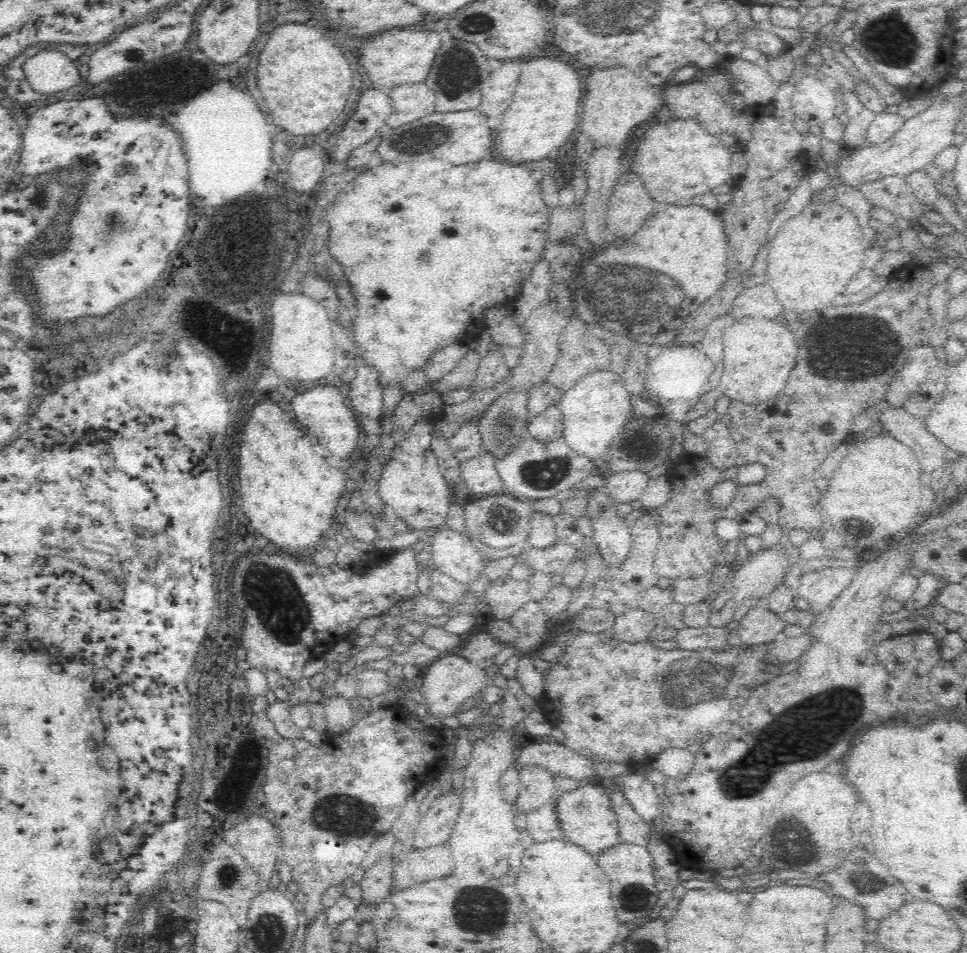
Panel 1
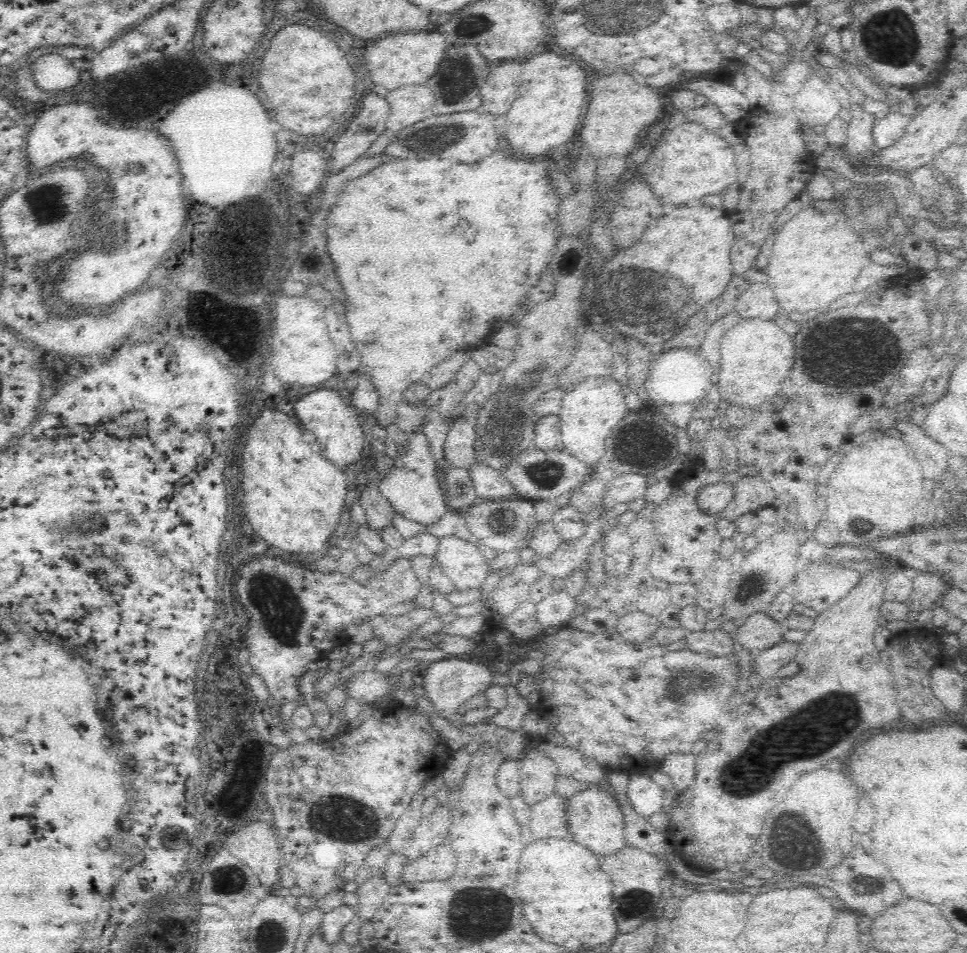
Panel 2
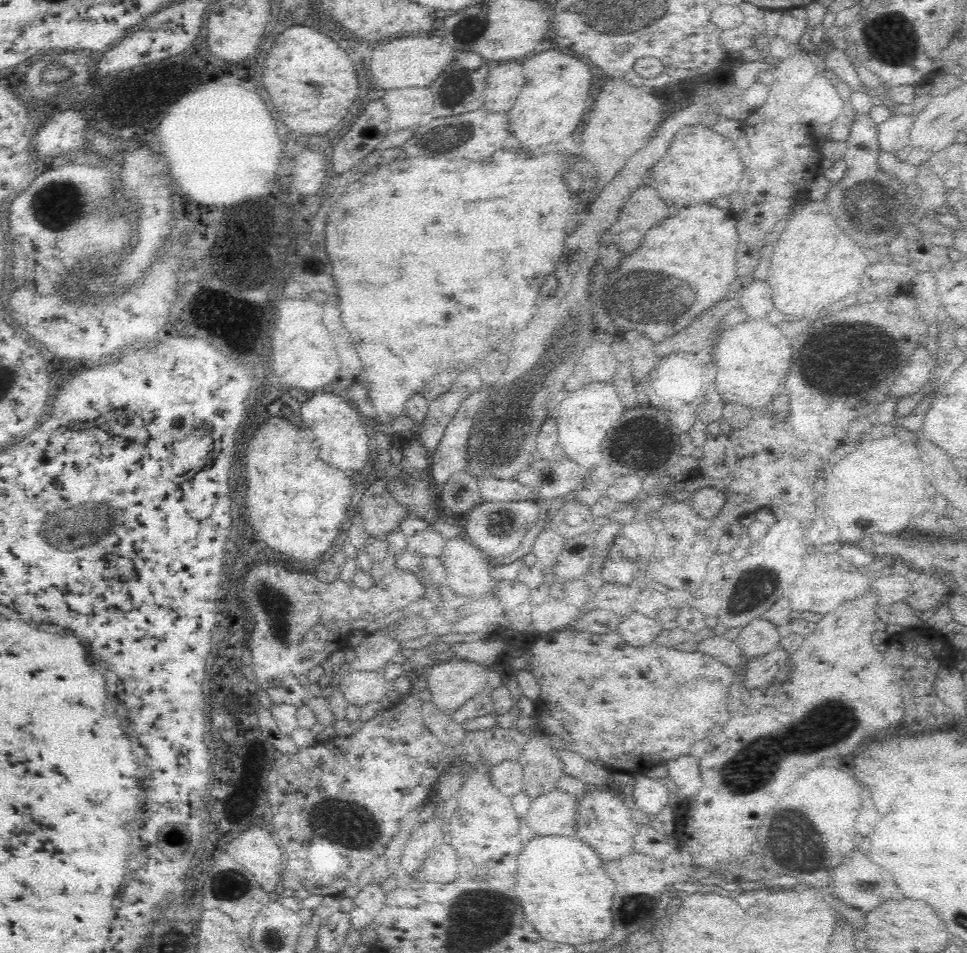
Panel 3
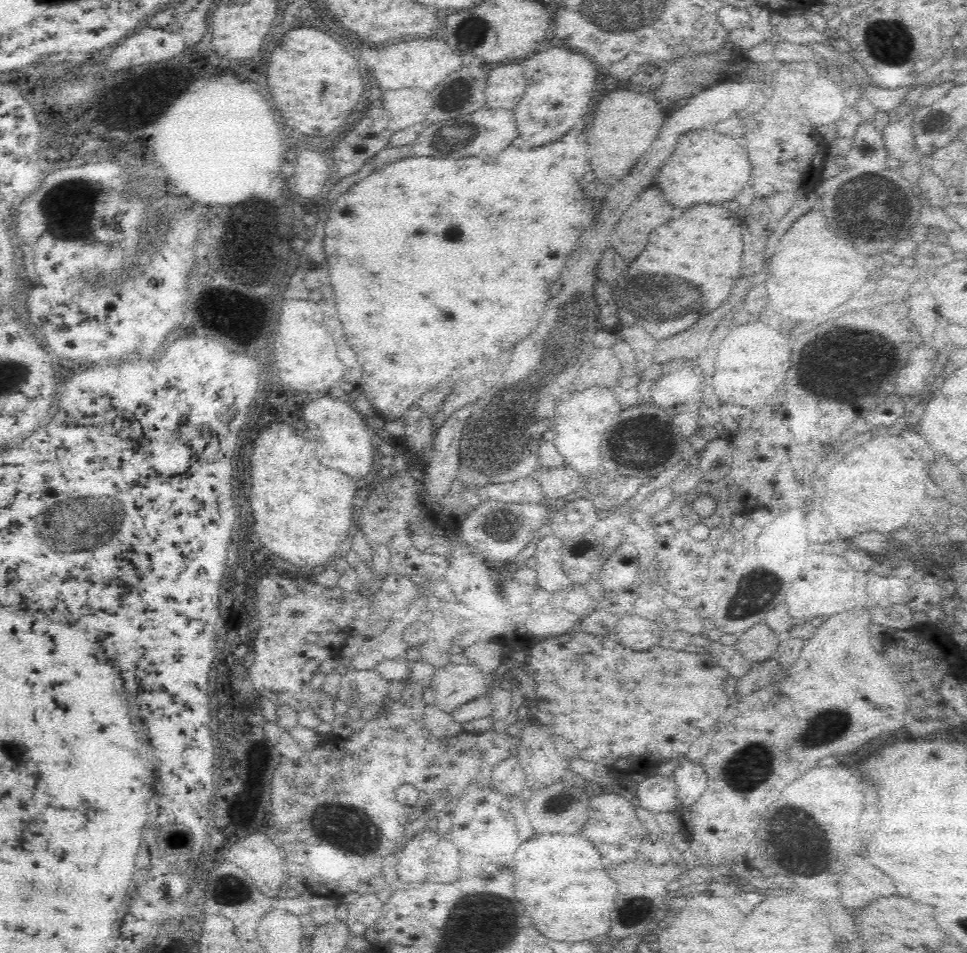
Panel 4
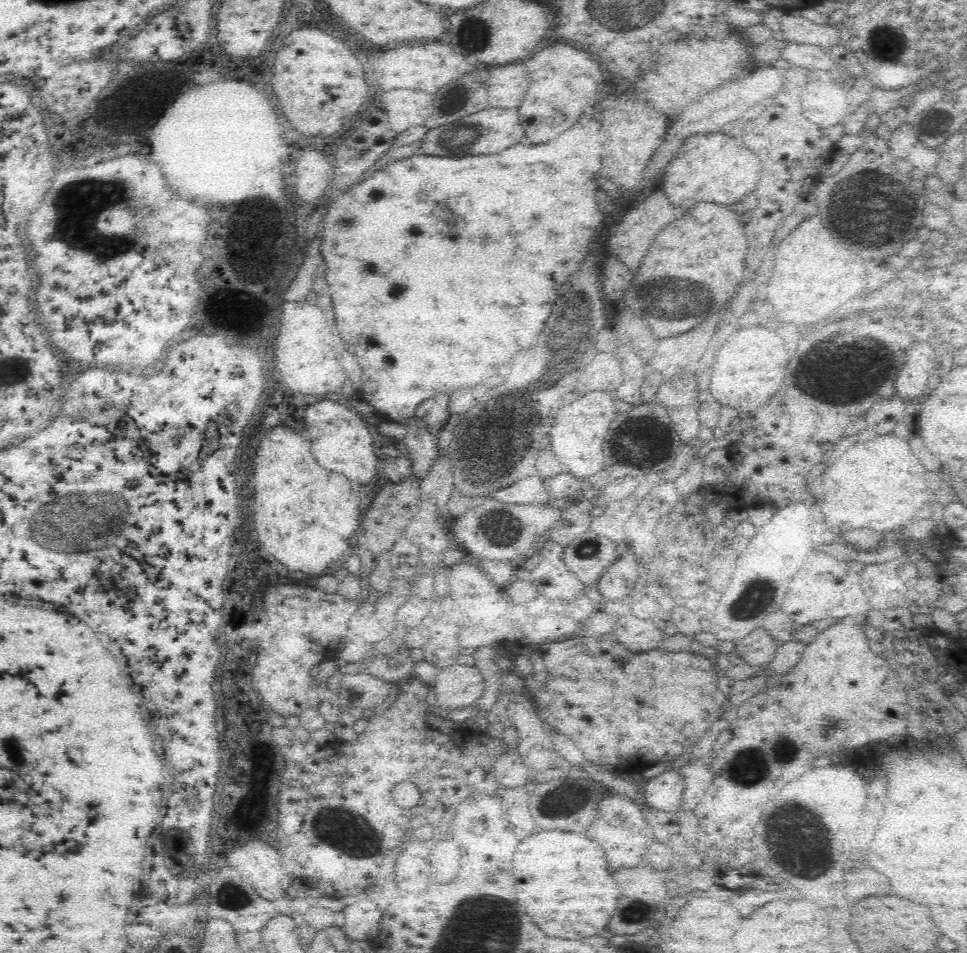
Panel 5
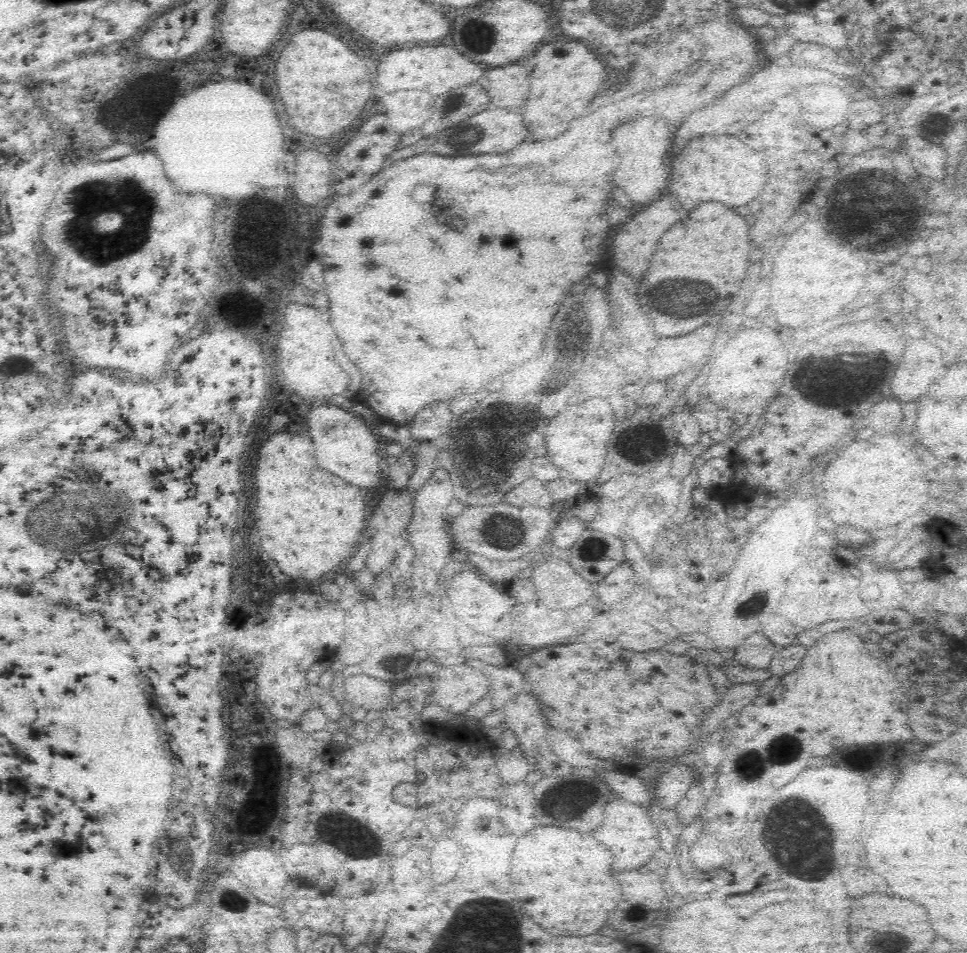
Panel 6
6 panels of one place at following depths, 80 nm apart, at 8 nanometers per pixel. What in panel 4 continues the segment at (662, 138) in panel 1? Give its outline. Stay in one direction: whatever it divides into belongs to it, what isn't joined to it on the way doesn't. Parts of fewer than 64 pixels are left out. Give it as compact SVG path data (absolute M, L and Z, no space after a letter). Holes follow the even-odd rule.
M710 130L688 132L680 138L676 152L662 166L656 186L662 190L664 200L678 206L690 208L692 204L722 204L726 200L734 200L746 182L750 180L752 166L746 160L746 150L738 144L736 138L714 134Z

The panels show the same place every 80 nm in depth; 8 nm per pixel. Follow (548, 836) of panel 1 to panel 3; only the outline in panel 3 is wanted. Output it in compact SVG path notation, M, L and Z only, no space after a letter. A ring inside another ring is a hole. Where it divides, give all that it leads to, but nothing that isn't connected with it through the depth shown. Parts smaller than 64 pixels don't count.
M562 788L552 789L531 799L528 824L538 836L572 836L576 832L580 796Z

